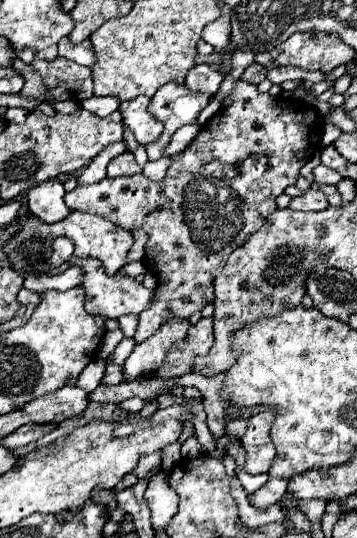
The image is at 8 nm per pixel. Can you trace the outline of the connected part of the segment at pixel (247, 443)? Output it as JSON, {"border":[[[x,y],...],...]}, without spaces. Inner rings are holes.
{"border":[[[264,410],[248,420],[248,430],[240,438],[242,448],[246,452],[244,472],[248,474],[262,474],[268,472],[276,450],[270,440],[270,424],[274,422],[274,412]]]}

